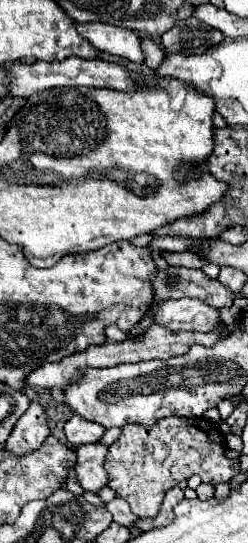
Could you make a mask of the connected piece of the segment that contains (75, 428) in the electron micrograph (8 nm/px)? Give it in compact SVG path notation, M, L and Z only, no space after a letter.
M74 415L64 425L66 439L72 443L72 447L78 447L78 445L84 445L84 443L96 443L96 441L102 439L104 431L106 431L104 427L100 427L96 423L88 423L86 419L80 419L78 415Z

